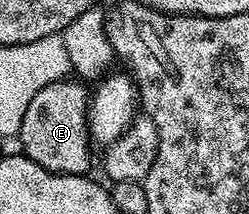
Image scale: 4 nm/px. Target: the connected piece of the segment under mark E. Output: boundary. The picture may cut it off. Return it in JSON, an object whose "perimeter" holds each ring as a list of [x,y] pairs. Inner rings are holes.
{"perimeter":[[[74,78],[57,80],[52,86],[44,86],[36,98],[28,105],[24,122],[17,139],[22,140],[21,151],[32,162],[44,166],[49,172],[59,172],[69,176],[89,173],[92,132],[88,127],[88,109],[91,93],[87,85]]]}

